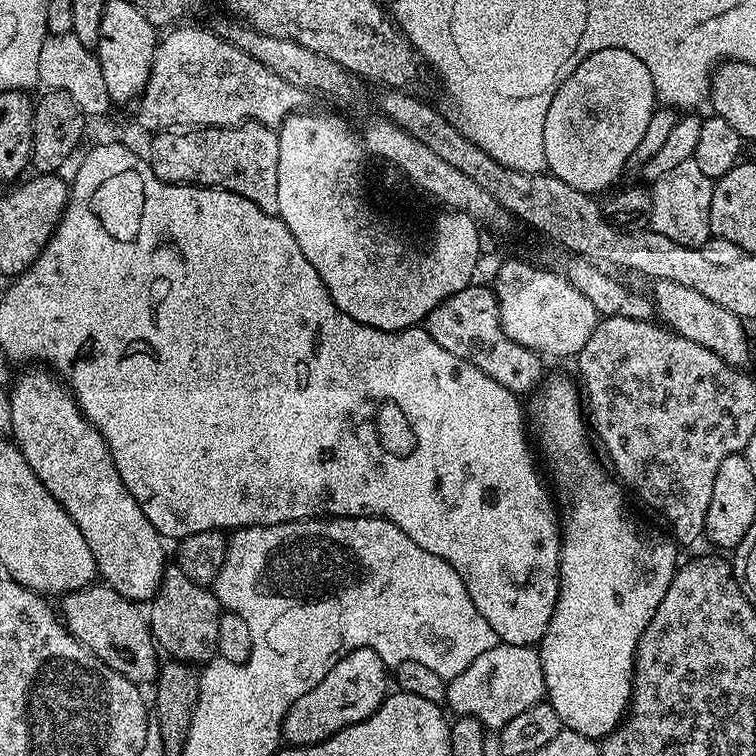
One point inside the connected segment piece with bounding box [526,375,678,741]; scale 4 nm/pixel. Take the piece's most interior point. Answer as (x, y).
(613, 575)

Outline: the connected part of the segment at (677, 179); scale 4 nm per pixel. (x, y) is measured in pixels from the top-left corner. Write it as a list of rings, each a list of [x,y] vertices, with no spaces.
[[[687,160],[668,170],[651,187],[651,214],[649,227],[652,231],[673,239],[679,245],[703,247],[711,239],[709,226],[710,200],[713,198],[713,179],[702,173],[696,160]]]

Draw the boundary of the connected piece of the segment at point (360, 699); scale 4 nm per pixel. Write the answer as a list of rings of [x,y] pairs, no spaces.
[[[372,648],[349,652],[340,659],[338,666],[334,666],[334,670],[330,670],[330,674],[326,674],[326,678],[322,678],[322,682],[318,682],[318,686],[314,686],[314,690],[302,694],[302,698],[290,706],[282,725],[283,739],[292,746],[317,744],[338,734],[338,730],[346,726],[362,722],[378,710],[389,691],[388,684],[390,688],[389,669],[385,668],[382,658],[378,658]]]

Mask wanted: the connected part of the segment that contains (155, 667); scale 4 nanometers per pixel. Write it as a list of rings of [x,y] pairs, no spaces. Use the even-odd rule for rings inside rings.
[[[93,582],[87,588],[69,592],[63,600],[64,626],[75,640],[82,642],[82,646],[89,648],[99,660],[125,676],[131,684],[145,686],[155,681],[160,674],[162,656],[152,626],[139,603],[128,600],[103,582]]]

